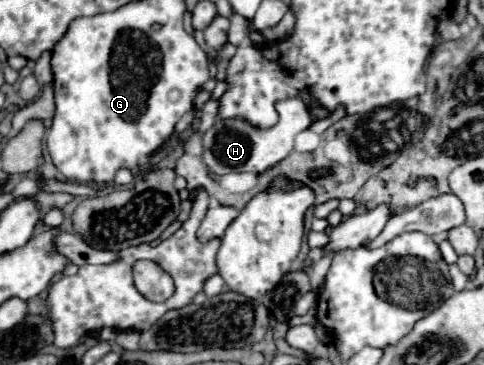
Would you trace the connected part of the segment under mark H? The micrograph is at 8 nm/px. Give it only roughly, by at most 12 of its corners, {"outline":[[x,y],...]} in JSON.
{"outline":[[297,96],[277,102],[269,130],[219,120],[203,134],[217,176],[261,174],[293,150],[311,114]]}

